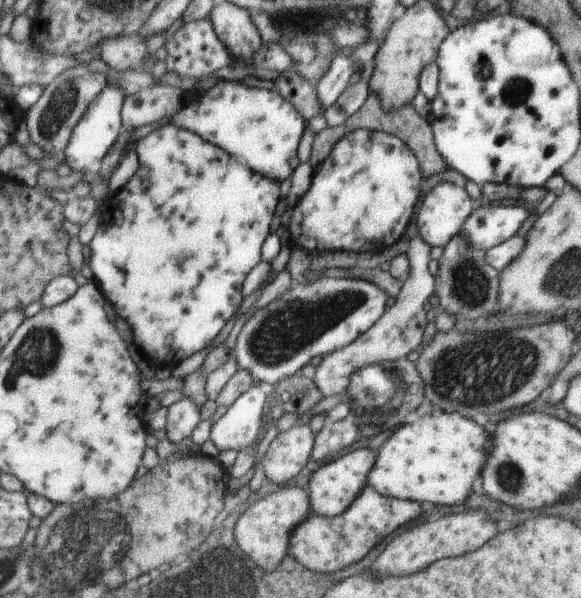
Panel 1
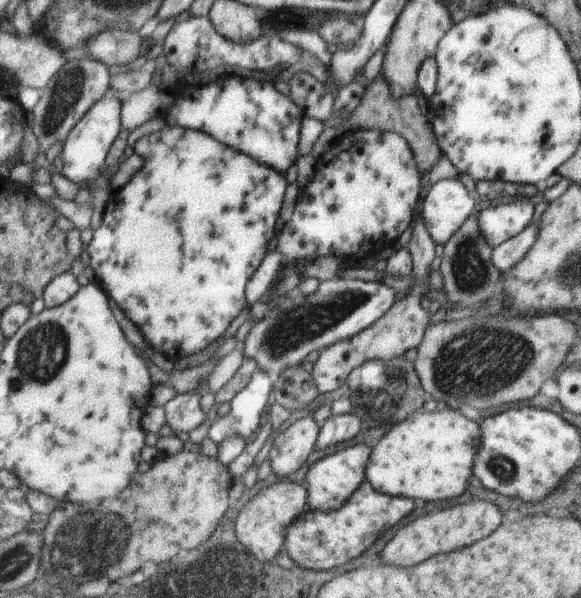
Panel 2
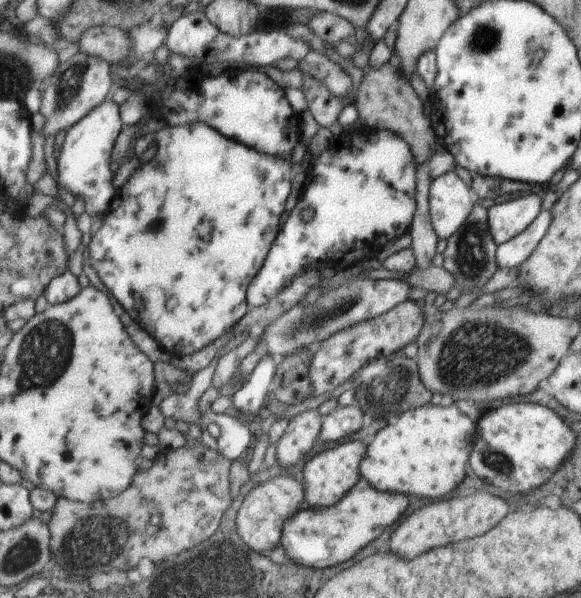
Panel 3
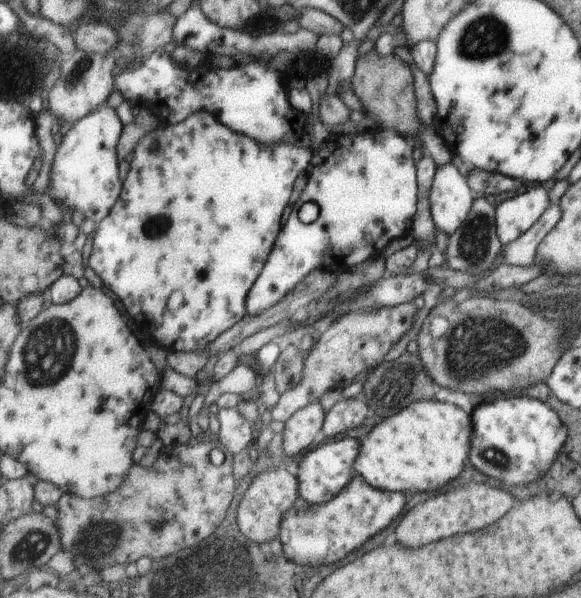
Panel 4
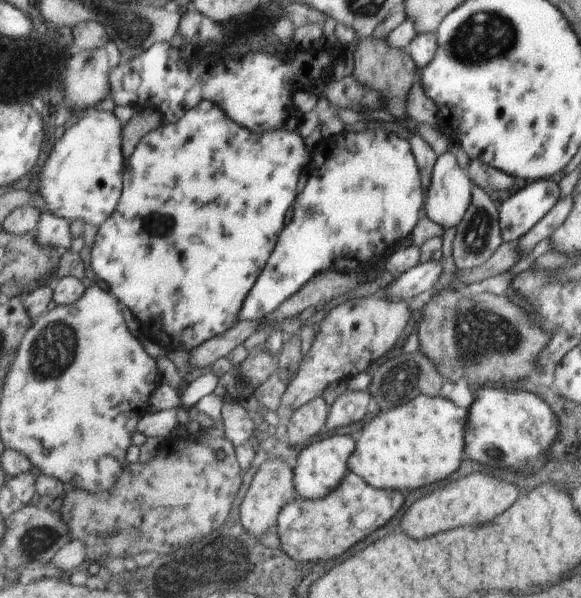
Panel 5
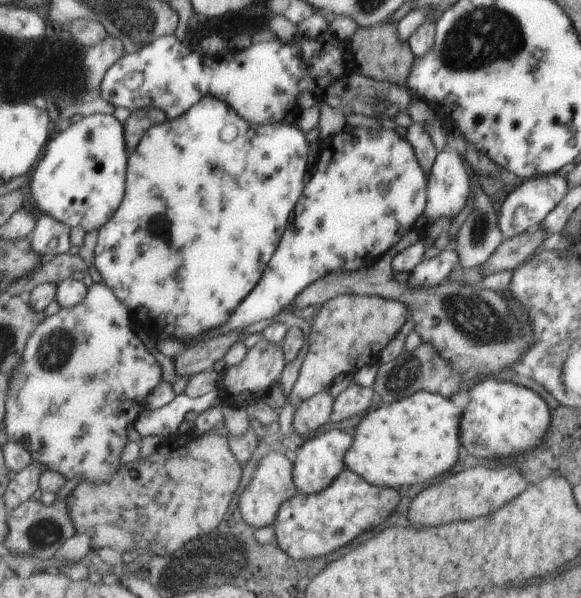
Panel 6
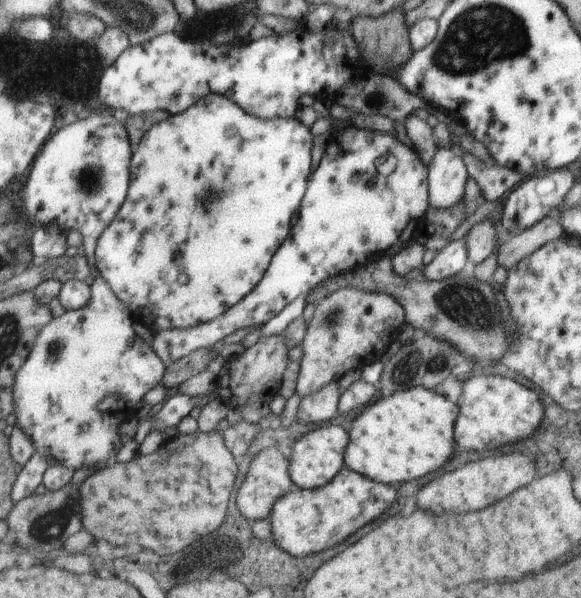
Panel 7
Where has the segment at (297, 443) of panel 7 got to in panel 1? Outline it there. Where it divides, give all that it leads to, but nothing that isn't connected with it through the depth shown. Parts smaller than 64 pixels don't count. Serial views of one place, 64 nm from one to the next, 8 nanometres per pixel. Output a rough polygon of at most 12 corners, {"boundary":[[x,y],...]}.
{"boundary":[[355,450],[313,472],[315,514],[347,512],[367,486],[375,452]]}

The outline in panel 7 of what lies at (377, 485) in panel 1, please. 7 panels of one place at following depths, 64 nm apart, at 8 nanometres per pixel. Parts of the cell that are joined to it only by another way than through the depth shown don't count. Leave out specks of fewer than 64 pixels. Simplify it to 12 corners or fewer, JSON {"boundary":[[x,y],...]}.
{"boundary":[[423,386],[367,404],[345,466],[403,484],[451,460],[453,402]]}

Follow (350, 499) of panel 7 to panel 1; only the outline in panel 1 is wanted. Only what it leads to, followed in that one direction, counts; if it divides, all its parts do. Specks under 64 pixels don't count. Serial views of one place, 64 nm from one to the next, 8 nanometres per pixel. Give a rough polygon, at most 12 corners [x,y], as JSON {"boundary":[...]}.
{"boundary":[[365,486],[341,516],[295,528],[289,556],[311,572],[357,564],[419,502]]}

